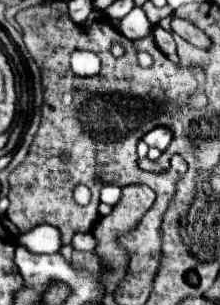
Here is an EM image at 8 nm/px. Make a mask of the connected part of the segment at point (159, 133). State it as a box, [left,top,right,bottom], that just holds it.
[142,126,172,152]

